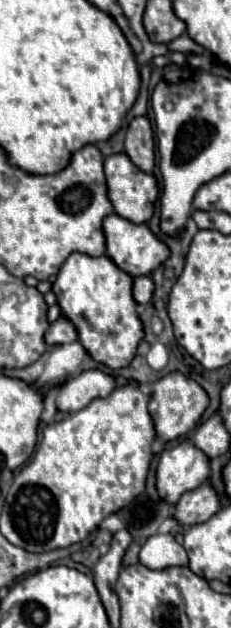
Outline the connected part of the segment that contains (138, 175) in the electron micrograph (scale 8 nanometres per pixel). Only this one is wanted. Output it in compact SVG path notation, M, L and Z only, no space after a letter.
M125 153L105 157L105 177L107 177L107 195L113 203L117 215L131 223L147 223L155 211L155 201L159 195L159 187L153 175L139 171Z

